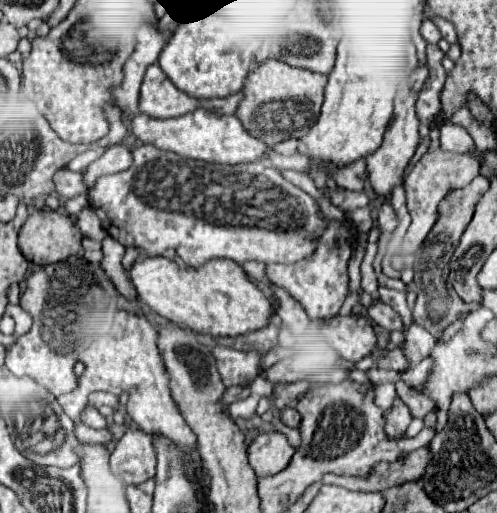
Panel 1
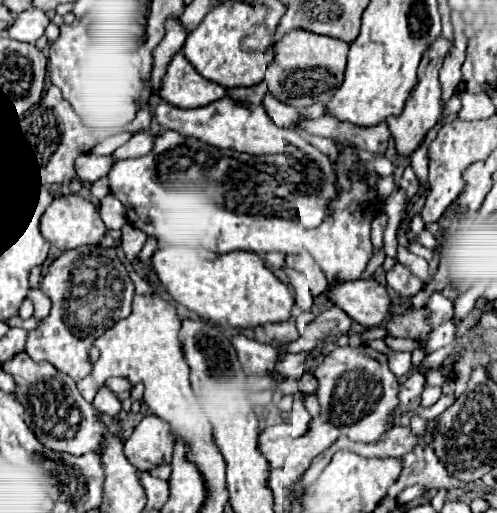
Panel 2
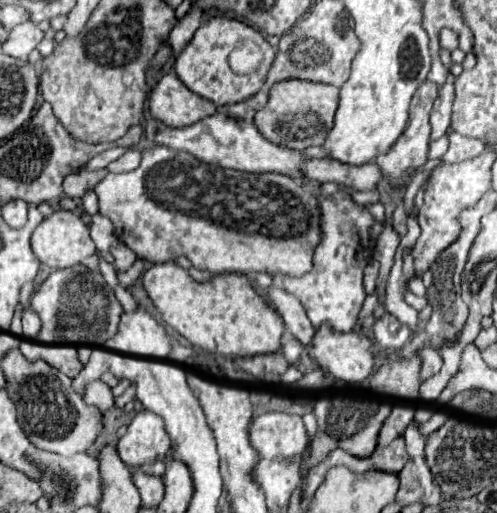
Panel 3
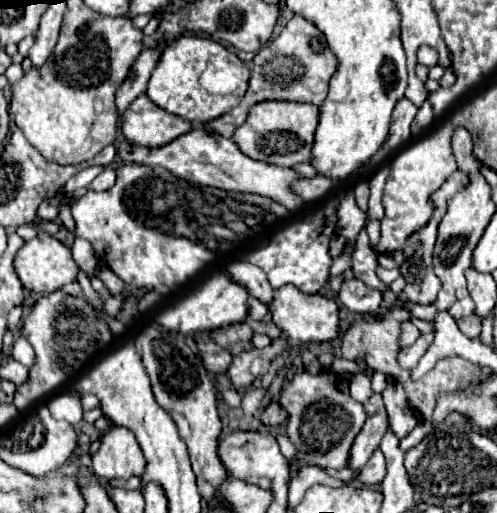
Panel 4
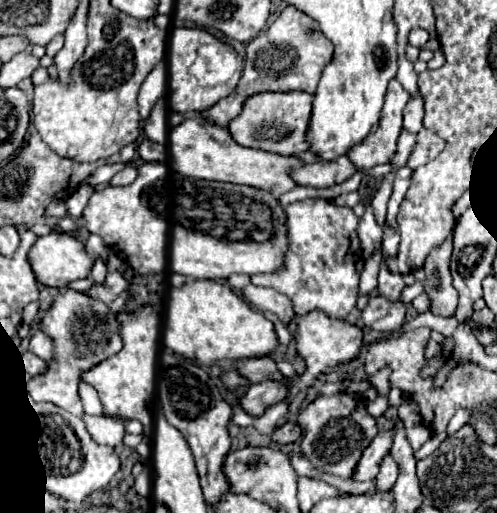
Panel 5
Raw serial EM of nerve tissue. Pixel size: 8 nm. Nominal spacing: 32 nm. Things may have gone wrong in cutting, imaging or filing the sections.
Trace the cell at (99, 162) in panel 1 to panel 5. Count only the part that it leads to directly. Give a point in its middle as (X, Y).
(127, 175)

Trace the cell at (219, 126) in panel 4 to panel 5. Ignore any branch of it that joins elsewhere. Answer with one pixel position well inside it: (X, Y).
(288, 57)

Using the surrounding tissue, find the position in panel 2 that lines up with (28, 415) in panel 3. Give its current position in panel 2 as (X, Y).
(36, 415)

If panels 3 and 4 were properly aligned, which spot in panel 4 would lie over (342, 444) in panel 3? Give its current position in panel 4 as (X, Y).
(318, 462)

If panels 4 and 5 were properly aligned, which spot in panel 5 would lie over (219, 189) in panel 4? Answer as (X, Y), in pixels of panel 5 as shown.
(208, 180)

